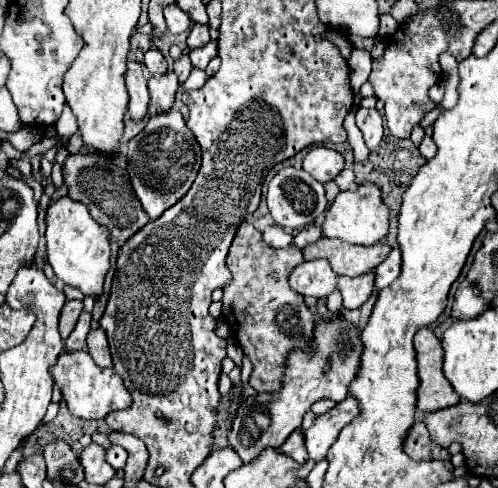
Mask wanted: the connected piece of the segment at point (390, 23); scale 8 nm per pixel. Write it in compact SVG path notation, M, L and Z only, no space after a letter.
M390 14L380 15L380 28L378 34L382 37L390 37L396 33L396 30L400 26Z

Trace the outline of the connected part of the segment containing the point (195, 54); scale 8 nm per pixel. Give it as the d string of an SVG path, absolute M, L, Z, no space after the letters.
M212 40L210 44L206 44L204 48L190 50L190 52L188 52L188 56L190 56L190 60L192 60L192 66L196 66L196 68L206 68L208 62L210 62L216 54L218 54L218 50L216 50L216 42L214 42L214 40Z

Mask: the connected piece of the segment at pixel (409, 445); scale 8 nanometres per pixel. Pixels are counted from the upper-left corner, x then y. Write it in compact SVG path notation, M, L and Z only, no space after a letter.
M418 420L410 428L410 432L404 440L404 452L408 456L412 456L414 460L448 460L450 458L446 448L442 448L430 440L426 424L422 420Z

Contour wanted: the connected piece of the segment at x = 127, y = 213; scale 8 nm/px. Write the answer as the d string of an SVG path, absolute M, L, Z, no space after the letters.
M120 152L118 156L72 154L68 156L62 172L64 172L64 182L68 184L68 190L70 190L68 196L88 206L92 218L104 228L108 228L110 240L124 244L130 236L134 236L140 228L144 228L146 222L150 222L140 200L134 194L134 188L126 172L126 158Z

